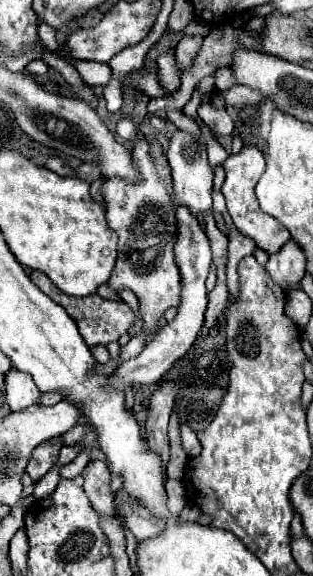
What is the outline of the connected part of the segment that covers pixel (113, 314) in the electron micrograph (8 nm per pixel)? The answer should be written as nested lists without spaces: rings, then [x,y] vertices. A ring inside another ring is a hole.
[[[33,271],[31,273],[31,281],[47,295],[51,297],[55,303],[59,303],[61,307],[65,307],[65,311],[75,319],[77,327],[79,327],[79,333],[83,341],[89,346],[96,346],[99,344],[107,345],[113,341],[118,341],[119,337],[127,333],[127,329],[133,325],[133,311],[127,303],[117,303],[117,301],[109,301],[109,299],[103,299],[99,297],[97,293],[91,295],[91,297],[67,297],[63,295],[53,283],[51,279],[45,275],[45,273],[39,273],[39,271]]]

